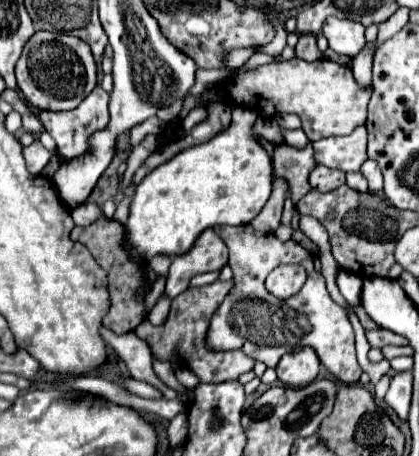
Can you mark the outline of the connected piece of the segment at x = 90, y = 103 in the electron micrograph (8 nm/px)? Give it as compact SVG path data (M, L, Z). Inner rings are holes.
M97 85L85 99L83 103L73 109L73 111L65 111L65 113L55 113L55 111L39 111L39 119L45 127L47 133L51 133L51 137L55 139L57 143L57 153L61 159L69 161L69 159L75 159L79 155L83 155L87 151L87 139L93 131L97 129L103 129L109 121L109 111L107 111L107 103L109 103L109 93Z

